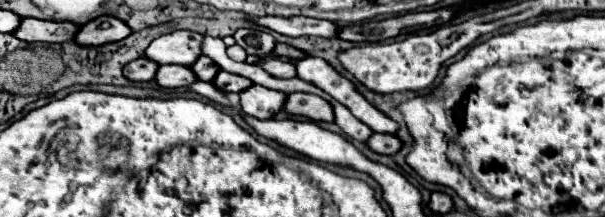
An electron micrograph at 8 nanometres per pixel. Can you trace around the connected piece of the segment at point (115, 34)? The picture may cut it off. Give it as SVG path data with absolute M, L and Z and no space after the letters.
M99 16L79 28L79 32L75 36L75 44L101 46L101 44L109 44L109 42L119 42L129 34L131 34L131 28L125 22L121 22L119 18Z

